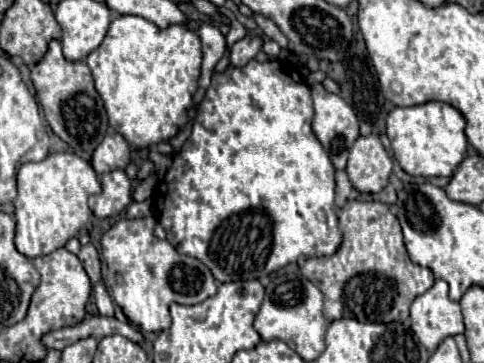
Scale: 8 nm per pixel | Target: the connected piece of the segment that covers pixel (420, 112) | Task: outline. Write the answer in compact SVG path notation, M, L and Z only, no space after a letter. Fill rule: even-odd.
M438 101L414 107L394 107L386 117L386 133L392 141L394 159L414 177L450 177L458 171L468 147L464 129L464 115L456 107Z

